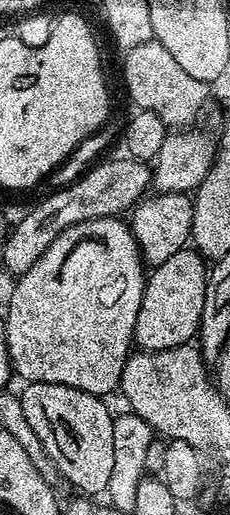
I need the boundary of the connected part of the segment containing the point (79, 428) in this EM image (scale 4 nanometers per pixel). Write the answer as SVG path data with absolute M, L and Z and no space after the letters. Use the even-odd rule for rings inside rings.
M34 381L23 388L18 393L22 411L26 411L26 420L42 439L46 455L54 459L61 478L80 489L76 491L81 494L103 494L113 472L113 411L104 406L101 398L74 387Z

